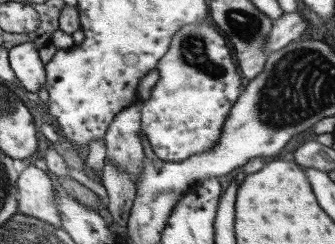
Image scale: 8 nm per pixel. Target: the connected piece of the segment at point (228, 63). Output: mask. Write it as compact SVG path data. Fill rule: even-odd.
M209 23L184 25L167 50L157 69L160 78L141 107L141 129L158 158L178 163L214 148L242 83L222 33Z

